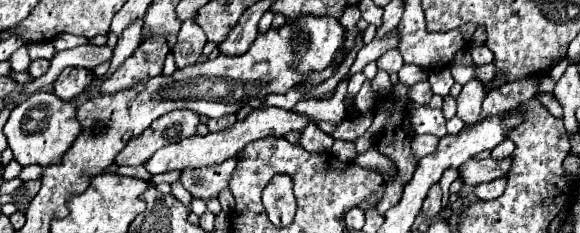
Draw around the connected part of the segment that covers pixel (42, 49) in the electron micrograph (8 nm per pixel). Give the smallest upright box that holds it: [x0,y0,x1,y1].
[26,41,57,61]

